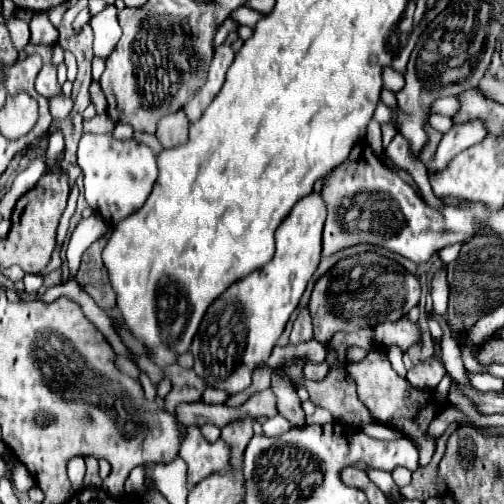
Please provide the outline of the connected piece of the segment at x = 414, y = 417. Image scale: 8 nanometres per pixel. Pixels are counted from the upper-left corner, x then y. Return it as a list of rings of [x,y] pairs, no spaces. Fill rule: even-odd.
[[[373,351],[363,361],[349,363],[347,371],[351,373],[351,377],[357,383],[359,401],[363,401],[363,405],[367,405],[369,413],[375,417],[375,423],[401,431],[407,439],[411,439],[413,445],[419,449],[419,467],[425,467],[435,453],[435,441],[437,441],[435,437],[431,437],[427,433],[427,427],[441,409],[451,405],[449,397],[439,397],[435,389],[413,387],[407,379],[399,377],[393,371],[393,367],[383,351]]]

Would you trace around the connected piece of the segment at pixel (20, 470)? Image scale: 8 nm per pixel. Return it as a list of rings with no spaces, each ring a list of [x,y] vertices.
[[[11,455],[5,459],[5,463],[11,467],[11,479],[13,479],[13,485],[17,491],[29,491],[31,485],[35,483],[33,477],[29,475],[29,471],[19,463],[15,461]]]

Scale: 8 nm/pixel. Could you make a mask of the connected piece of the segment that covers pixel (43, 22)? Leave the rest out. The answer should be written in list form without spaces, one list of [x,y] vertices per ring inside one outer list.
[[[33,13],[31,25],[31,43],[39,45],[55,45],[57,43],[57,29],[51,21],[47,21],[47,13]]]

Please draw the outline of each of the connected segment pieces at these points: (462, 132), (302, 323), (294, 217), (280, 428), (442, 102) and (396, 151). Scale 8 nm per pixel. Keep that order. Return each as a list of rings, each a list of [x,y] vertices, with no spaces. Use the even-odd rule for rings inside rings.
[[[471,119],[465,123],[453,125],[441,139],[437,155],[433,159],[433,169],[439,171],[447,167],[447,161],[451,161],[455,155],[459,155],[463,149],[483,141],[487,137],[487,125],[483,119]]]
[[[303,307],[293,323],[293,331],[291,331],[291,337],[289,337],[289,343],[295,345],[295,343],[301,343],[301,341],[309,341],[313,339],[313,323],[311,323],[311,315],[309,315],[309,309]]]
[[[321,193],[303,197],[275,233],[275,257],[255,273],[235,281],[235,285],[231,285],[213,301],[213,305],[209,305],[191,345],[195,357],[193,369],[207,385],[227,389],[231,395],[245,391],[251,385],[253,367],[269,359],[275,341],[283,333],[285,323],[295,311],[321,261],[325,217],[325,201]]]
[[[277,415],[277,417],[273,417],[273,419],[267,419],[267,421],[263,423],[263,433],[265,433],[267,437],[277,437],[277,435],[285,433],[287,429],[289,429],[289,423],[287,423],[281,415]]]
[[[443,97],[433,103],[433,113],[443,113],[447,117],[455,117],[459,111],[459,99],[457,97]]]
[[[397,133],[395,139],[389,143],[389,147],[385,149],[385,153],[387,153],[387,157],[389,157],[397,167],[411,173],[411,177],[413,177],[413,180],[418,185],[422,196],[425,197],[425,201],[427,201],[431,207],[437,207],[437,209],[443,207],[443,203],[433,195],[426,167],[412,155],[409,145],[405,143],[405,139],[403,139],[399,133]]]

